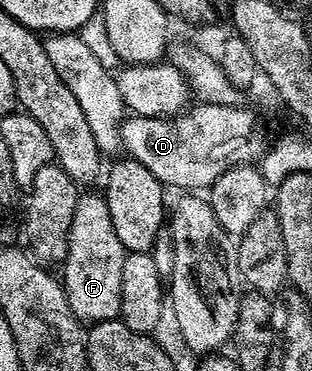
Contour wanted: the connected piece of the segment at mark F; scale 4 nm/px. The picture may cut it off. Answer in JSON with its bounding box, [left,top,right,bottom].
[61,193,129,324]

